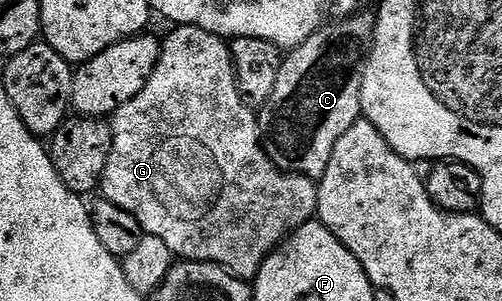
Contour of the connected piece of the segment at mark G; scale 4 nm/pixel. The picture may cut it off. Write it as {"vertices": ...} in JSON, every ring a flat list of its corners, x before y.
{"vertices":[[180,26,171,31,166,39,161,39,158,63,148,84,144,84,144,88,140,88,140,92,136,92,136,96,132,96,128,104,124,104,112,115,110,155,102,173,100,194,112,204,116,204,116,208,132,212,132,216,136,216,136,220,142,225,143,231,164,240,164,244,168,244,170,251,179,259,187,262,215,262,240,279,253,280,258,277,265,258,281,246,287,236,317,215,318,188,313,178,307,178,304,174,285,174,278,170,264,152,262,140,258,137,258,119,255,111,247,106,238,91,234,61,227,39,219,38,212,32,204,32,204,28,199,26]]}

